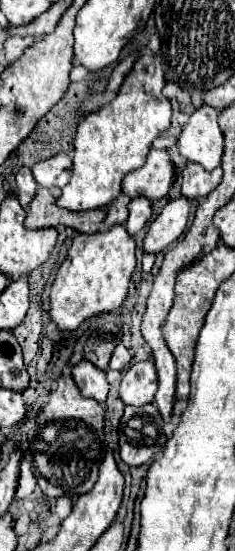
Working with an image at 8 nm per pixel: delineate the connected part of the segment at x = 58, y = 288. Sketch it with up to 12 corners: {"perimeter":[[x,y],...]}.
{"perimeter":[[126,195],[76,235],[50,289],[60,331],[116,311],[136,269]]}

